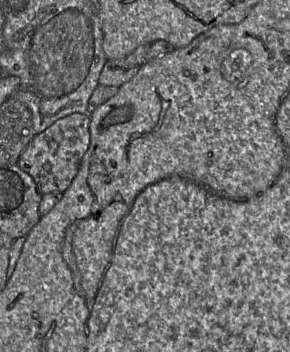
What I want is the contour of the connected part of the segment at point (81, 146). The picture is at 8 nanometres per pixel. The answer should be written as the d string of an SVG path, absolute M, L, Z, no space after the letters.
M75 112L57 119L41 133L36 134L23 153L17 164L35 181L38 191L44 195L50 192L65 192L78 173L82 158L90 145L90 114Z

